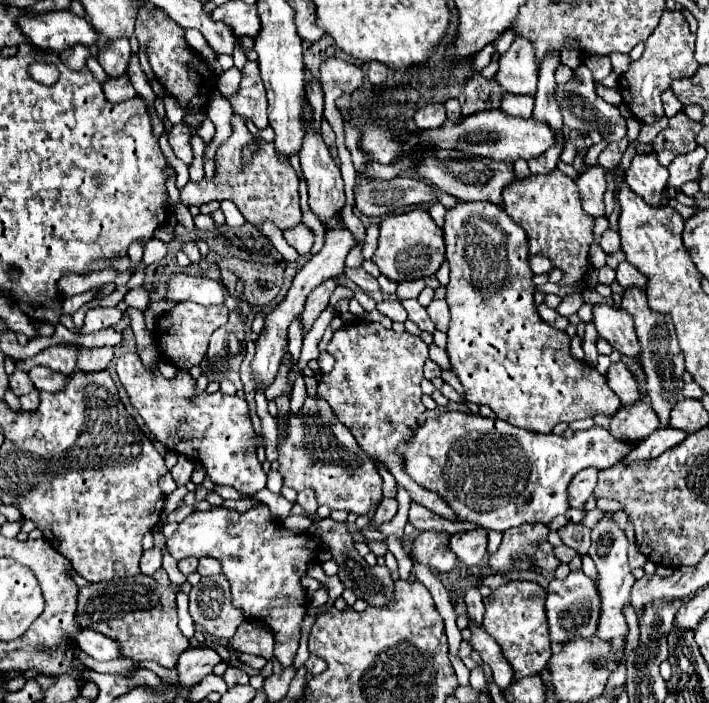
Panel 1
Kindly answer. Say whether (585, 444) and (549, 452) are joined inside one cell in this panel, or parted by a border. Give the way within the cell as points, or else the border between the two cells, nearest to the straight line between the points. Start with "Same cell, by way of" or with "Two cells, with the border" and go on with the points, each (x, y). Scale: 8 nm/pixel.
Same cell, by way of (567, 446)

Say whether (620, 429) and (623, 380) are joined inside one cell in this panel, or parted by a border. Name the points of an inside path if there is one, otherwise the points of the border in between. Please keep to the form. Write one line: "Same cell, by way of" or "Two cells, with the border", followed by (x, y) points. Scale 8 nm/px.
Two cells, with the border (622, 405), (628, 407), (632, 405), (637, 405), (638, 403), (642, 403), (642, 401), (645, 400)

